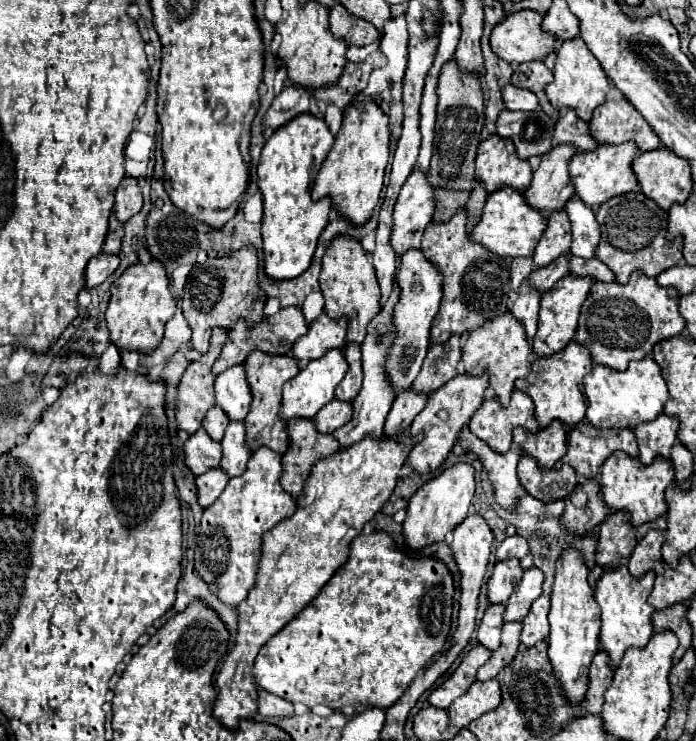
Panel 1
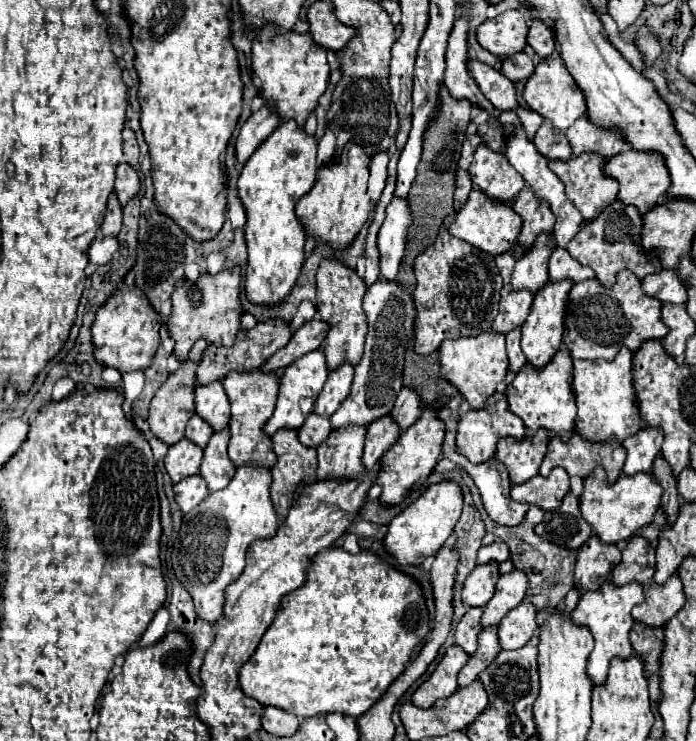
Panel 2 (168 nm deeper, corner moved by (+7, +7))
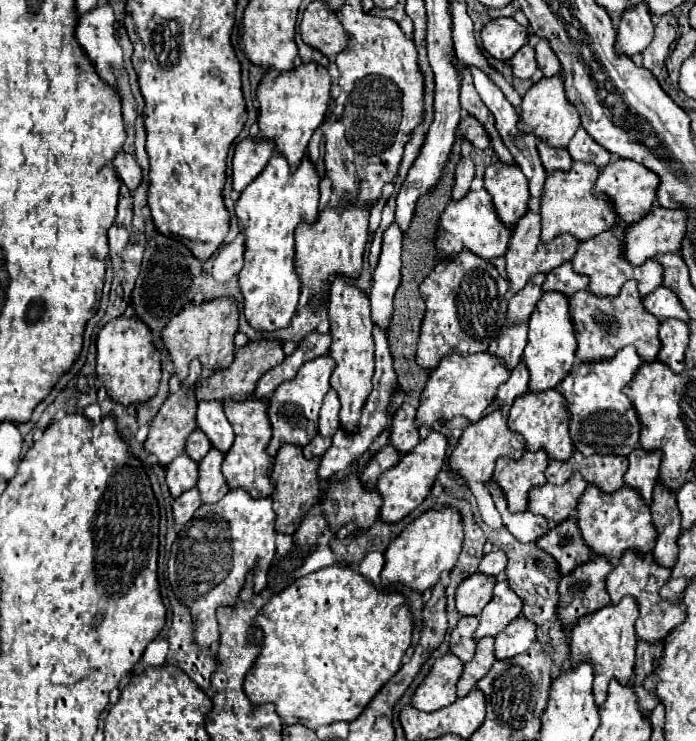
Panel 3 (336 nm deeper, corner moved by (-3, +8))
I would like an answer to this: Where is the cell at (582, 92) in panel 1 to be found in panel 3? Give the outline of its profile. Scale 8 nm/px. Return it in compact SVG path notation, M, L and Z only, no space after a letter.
M551 76L551 78L541 78L535 86L529 88L529 92L523 96L523 104L521 104L521 114L519 114L519 124L517 128L523 134L533 134L539 140L547 142L553 148L567 148L571 136L577 132L577 128L581 126L579 120L579 112L575 110L575 106L571 106L565 98L565 88L563 88L563 80L561 76Z

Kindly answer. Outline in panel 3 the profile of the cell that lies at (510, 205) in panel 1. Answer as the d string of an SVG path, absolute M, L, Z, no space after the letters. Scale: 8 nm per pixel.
M485 188L477 190L477 192L467 192L467 196L463 200L451 200L447 204L447 208L443 210L443 216L439 218L439 228L437 228L437 236L435 236L435 246L441 258L453 258L455 254L459 254L459 250L467 248L469 252L473 252L475 256L483 258L483 260L491 260L497 256L505 256L507 252L507 242L511 238L511 230L503 228L503 224L499 224L501 220L495 214L491 196Z

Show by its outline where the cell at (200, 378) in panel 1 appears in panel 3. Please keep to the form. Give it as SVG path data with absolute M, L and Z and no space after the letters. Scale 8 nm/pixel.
M181 386L179 392L169 394L157 416L149 424L145 450L157 456L159 466L167 466L185 448L187 436L195 430L195 390Z

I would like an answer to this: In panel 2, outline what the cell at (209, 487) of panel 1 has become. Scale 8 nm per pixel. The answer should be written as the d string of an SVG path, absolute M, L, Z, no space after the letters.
M199 475L181 479L181 483L177 483L173 487L173 491L175 491L175 499L183 513L191 511L195 505L199 505L201 499L205 499L209 495L209 487L205 485L205 481L201 481Z

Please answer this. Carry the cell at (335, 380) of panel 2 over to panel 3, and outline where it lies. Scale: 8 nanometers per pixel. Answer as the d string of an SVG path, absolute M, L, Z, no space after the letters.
M329 390L319 416L319 434L333 436L339 428L339 398L335 390Z

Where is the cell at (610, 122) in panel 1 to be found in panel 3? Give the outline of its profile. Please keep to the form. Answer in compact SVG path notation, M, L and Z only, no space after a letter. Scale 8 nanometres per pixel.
M579 128L575 132L575 136L571 138L569 146L567 146L571 160L575 162L585 162L585 164L595 164L597 168L605 168L611 162L611 154L601 148L587 132L585 128Z

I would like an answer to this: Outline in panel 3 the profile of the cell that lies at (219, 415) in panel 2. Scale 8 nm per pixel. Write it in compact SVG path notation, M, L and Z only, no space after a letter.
M201 402L197 406L197 428L203 430L203 434L207 436L207 440L211 442L213 448L221 450L223 454L231 448L233 444L233 430L231 424L227 422L225 414L223 414L223 404L221 402Z

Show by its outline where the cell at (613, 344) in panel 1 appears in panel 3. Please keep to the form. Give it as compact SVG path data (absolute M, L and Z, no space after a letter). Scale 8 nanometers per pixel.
M627 280L621 288L621 294L615 298L599 298L589 290L575 292L569 298L569 314L575 328L575 338L577 338L577 358L581 362L609 360L615 356L617 350L625 346L635 346L637 354L645 362L653 362L657 358L657 352L661 348L659 336L657 336L659 320L643 308L643 300L637 292L635 280Z

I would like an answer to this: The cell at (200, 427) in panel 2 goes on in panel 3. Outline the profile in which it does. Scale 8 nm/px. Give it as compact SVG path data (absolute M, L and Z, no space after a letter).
M195 430L189 438L187 438L187 444L185 444L185 454L191 456L191 460L199 462L207 452L211 450L211 444L207 440L207 436L201 432L201 430Z

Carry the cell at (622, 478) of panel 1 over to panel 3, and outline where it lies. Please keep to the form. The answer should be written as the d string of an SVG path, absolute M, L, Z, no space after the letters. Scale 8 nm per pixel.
M589 484L573 512L573 518L579 524L579 530L581 530L581 536L587 548L593 554L603 556L607 560L619 560L627 550L643 556L651 552L657 540L657 532L651 522L649 506L641 500L637 492L633 492L627 486L623 486L615 494L603 494L599 488Z

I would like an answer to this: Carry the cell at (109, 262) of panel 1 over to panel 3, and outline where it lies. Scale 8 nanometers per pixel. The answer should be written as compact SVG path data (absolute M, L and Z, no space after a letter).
M113 224L109 228L109 248L111 248L111 252L121 252L125 248L127 240L129 240L129 232L127 232L125 226Z

